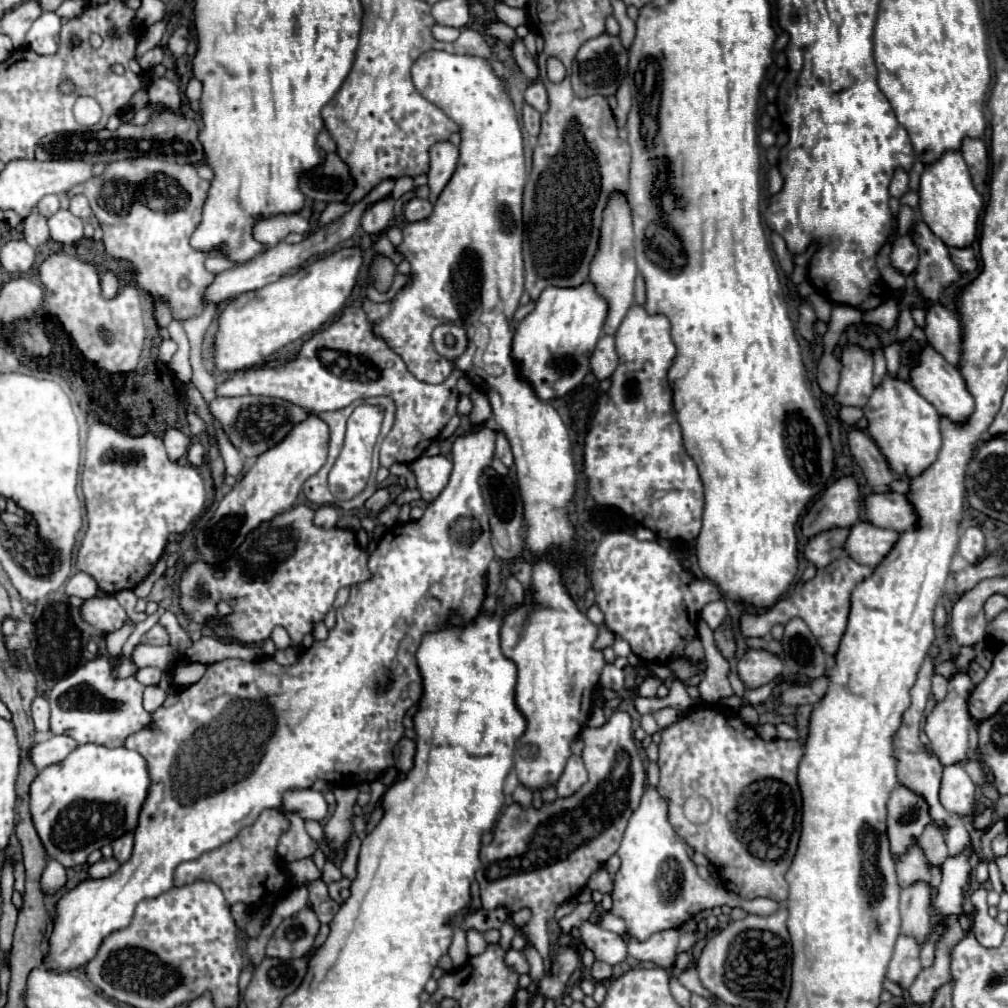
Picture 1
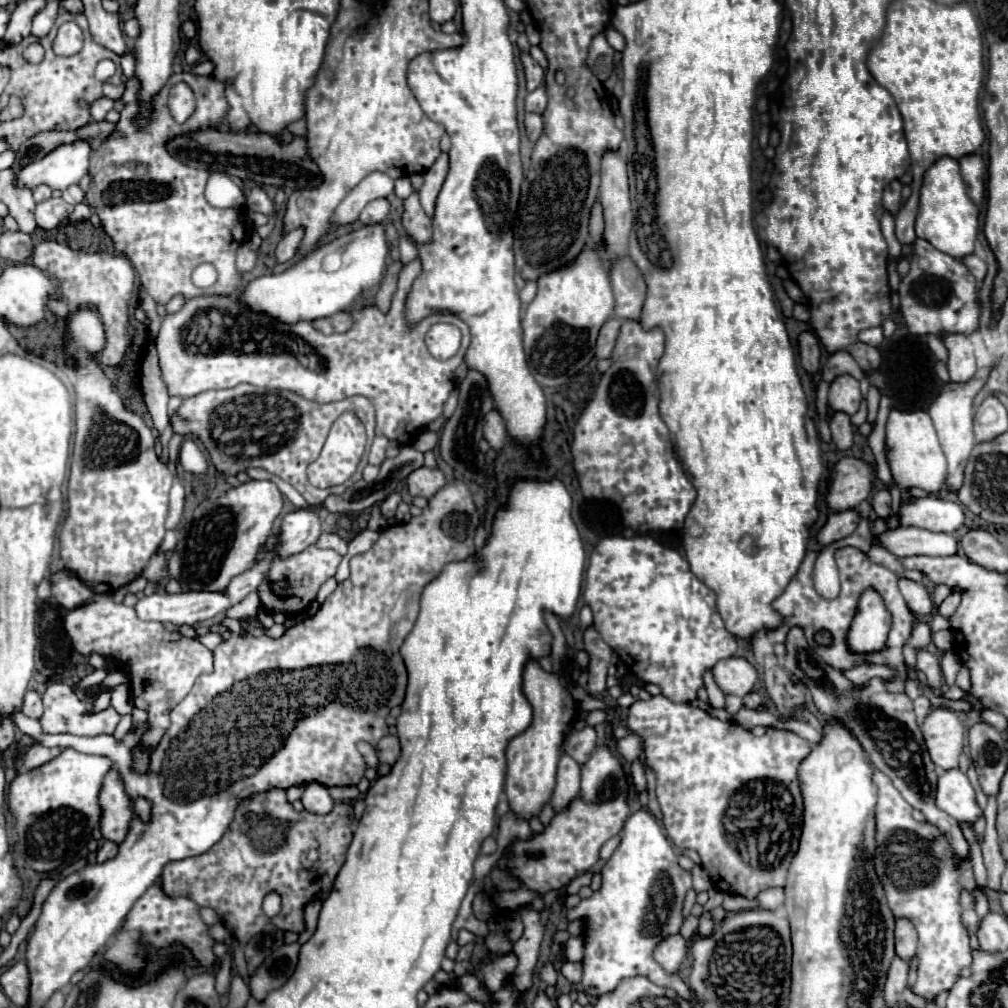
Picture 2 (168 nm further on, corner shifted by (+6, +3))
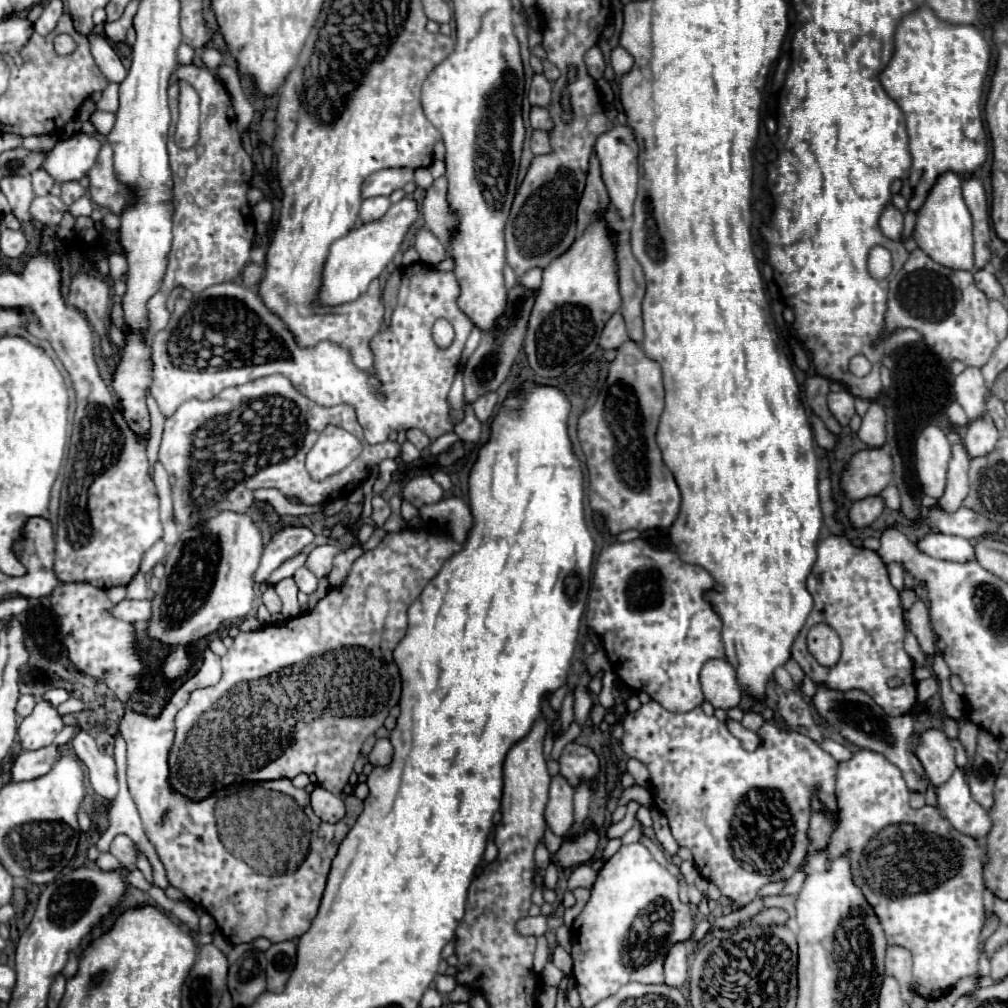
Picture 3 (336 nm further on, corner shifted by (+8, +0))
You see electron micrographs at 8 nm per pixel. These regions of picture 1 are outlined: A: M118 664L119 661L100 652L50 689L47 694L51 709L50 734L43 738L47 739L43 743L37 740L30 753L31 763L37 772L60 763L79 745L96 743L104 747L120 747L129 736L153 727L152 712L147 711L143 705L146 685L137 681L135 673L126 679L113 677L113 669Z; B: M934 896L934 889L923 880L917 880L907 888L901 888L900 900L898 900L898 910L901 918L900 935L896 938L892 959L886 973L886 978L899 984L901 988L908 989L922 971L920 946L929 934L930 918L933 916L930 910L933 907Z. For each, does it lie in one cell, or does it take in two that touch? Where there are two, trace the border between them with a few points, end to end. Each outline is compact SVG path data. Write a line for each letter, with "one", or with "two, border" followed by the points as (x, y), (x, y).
A: two, border (50, 734), (66, 733), (79, 744)
B: two, border (900, 934), (908, 933), (914, 936), (919, 946)

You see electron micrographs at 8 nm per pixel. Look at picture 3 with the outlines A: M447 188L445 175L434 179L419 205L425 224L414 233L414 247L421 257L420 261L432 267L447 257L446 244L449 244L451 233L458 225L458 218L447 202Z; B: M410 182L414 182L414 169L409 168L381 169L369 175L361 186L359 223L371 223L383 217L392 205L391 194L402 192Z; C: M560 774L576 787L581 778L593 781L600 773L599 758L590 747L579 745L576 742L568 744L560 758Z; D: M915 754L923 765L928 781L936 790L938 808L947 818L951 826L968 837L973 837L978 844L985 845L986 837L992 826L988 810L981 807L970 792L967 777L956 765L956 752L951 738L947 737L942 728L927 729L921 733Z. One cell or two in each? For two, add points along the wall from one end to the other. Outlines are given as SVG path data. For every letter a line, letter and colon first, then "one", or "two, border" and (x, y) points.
A: two, border (424, 226), (435, 235), (445, 244)
B: two, border (389, 197), (378, 195), (362, 200)
C: one
D: two, border (958, 768), (947, 779), (935, 789)

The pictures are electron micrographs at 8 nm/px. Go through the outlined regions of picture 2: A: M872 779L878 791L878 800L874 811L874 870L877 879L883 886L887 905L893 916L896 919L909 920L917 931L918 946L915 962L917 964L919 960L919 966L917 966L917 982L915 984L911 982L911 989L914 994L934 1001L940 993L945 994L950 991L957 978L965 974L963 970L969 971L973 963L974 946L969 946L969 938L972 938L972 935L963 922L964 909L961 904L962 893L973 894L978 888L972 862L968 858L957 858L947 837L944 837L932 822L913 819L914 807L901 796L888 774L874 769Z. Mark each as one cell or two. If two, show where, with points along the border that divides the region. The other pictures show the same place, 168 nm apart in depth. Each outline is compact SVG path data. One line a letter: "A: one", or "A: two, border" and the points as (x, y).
A: one

